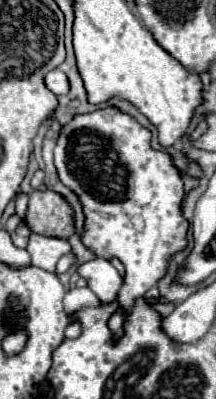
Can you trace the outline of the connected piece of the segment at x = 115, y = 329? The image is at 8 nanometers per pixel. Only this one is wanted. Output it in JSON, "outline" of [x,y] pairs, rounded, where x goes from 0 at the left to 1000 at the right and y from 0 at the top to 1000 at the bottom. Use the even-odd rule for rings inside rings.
{"outline":[[[546,779],[546,789],[519,789],[519,794],[500,799],[500,820],[509,820],[528,850],[556,850],[565,835],[574,835],[565,815],[574,815],[574,805],[583,805],[583,789],[556,789],[556,784],[574,784],[574,779]]]}

